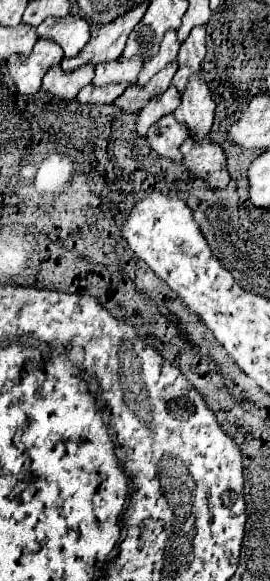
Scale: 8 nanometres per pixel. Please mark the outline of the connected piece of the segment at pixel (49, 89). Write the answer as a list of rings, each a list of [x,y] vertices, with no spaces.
[[[59,65],[51,67],[51,71],[47,71],[47,75],[43,77],[41,89],[63,101],[73,101],[79,89],[91,83],[93,71],[95,67],[79,67],[79,71],[73,71],[71,75],[63,75],[63,71],[59,71]]]

